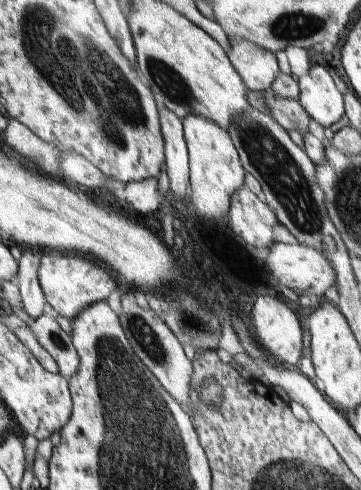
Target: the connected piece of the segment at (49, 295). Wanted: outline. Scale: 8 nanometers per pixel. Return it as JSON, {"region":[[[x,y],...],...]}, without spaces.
{"region":[[[57,251],[51,254],[41,254],[38,282],[46,302],[70,322],[76,319],[86,307],[99,303],[99,300],[105,301],[105,298],[117,289],[113,278],[109,276],[109,272],[105,272],[93,260],[81,258],[81,255]]]}

